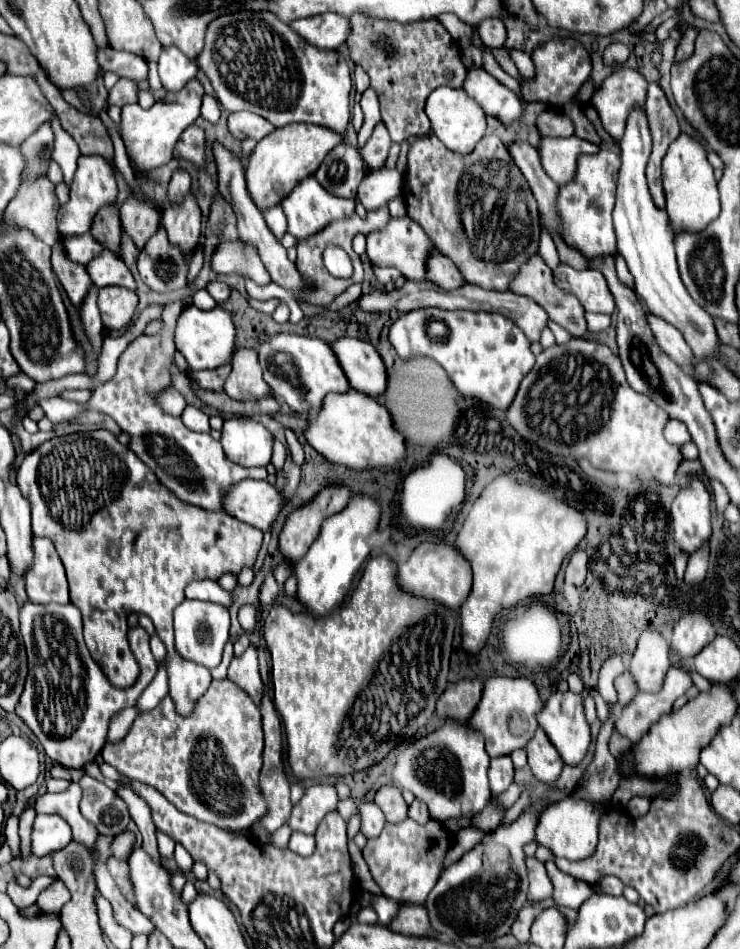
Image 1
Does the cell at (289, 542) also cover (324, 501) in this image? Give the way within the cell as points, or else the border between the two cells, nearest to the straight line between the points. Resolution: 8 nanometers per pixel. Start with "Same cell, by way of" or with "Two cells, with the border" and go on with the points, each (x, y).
Same cell, by way of (303, 519)

